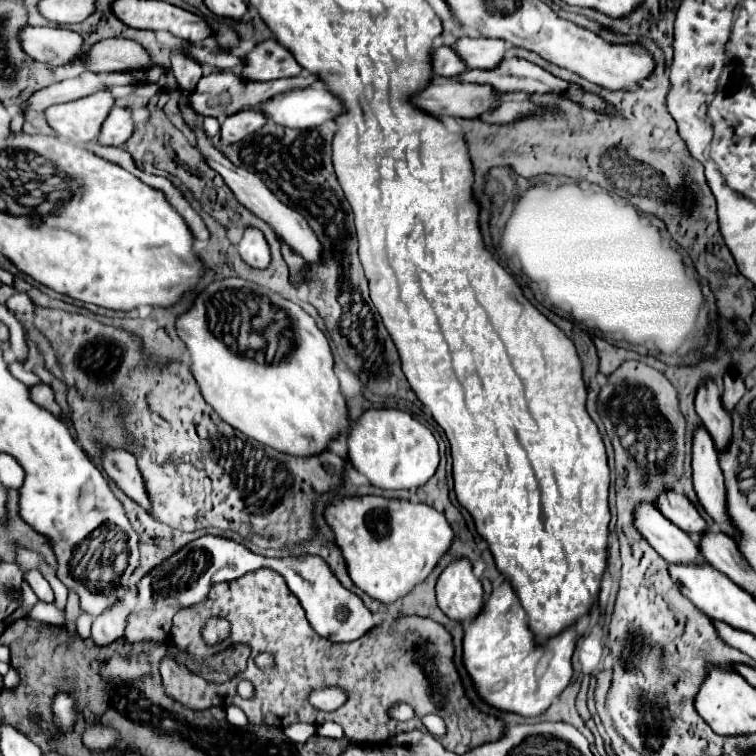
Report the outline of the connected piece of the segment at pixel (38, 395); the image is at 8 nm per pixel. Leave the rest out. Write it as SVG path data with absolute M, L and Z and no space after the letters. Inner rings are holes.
M37 383L33 387L29 387L29 393L31 393L31 399L41 405L43 409L51 411L53 415L61 415L61 407L55 403L53 399L53 391L49 385L43 385L43 383Z

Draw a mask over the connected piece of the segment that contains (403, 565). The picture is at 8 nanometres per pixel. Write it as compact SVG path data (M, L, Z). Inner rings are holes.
M379 495L335 497L331 505L325 507L323 517L335 535L351 581L381 603L393 603L423 581L453 539L449 523L439 511L407 499L387 499Z

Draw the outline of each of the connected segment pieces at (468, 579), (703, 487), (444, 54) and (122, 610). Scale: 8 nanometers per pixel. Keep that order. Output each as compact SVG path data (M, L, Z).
M457 557L455 561L451 561L439 575L437 583L435 583L435 593L437 593L437 603L441 607L441 611L457 621L469 621L473 619L481 607L483 607L483 587L481 581L473 575L471 571L471 561L467 557Z
M701 427L693 431L693 485L697 491L697 497L705 511L715 519L715 523L721 527L723 533L733 535L733 527L729 523L727 511L725 511L725 485L723 485L723 473L717 461L717 447L709 433Z
M445 45L433 49L431 67L433 67L433 73L439 77L455 77L455 75L461 75L465 71L465 65L457 57L457 53Z
M125 599L115 601L93 621L93 641L97 645L109 645L111 641L123 637L125 619L129 615L129 605Z

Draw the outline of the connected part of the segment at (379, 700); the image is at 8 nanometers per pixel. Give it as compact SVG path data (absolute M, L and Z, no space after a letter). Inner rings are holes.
M267 567L251 571L241 579L217 583L205 603L181 609L173 617L171 639L177 643L179 649L191 653L195 659L203 659L217 653L219 649L209 647L201 633L211 617L227 619L231 623L227 645L245 643L251 647L251 655L247 661L247 669L221 685L205 681L173 657L163 657L159 669L165 693L189 709L201 711L213 705L237 705L247 713L249 723L273 727L287 727L295 721L313 725L335 721L343 727L345 737L353 743L377 743L385 741L387 737L399 731L421 729L421 717L435 713L443 717L447 725L447 733L439 737L439 743L447 751L453 751L457 755L467 753L469 743L473 749L503 735L503 721L497 721L493 715L477 711L465 697L459 673L453 665L451 635L443 625L433 619L421 619L419 615L397 617L395 623L383 623L379 627L373 627L357 641L333 643L313 631L309 621L305 619L305 611L299 599L289 591L285 579L281 579L277 571L269 571ZM259 653L271 653L275 657L273 669L257 667L255 657ZM241 681L251 681L253 685L257 685L255 695L251 699L239 697L237 685ZM325 685L339 685L349 693L345 705L341 705L337 711L317 711L307 703L307 695L313 689L321 689ZM397 701L409 703L415 709L417 717L407 723L389 719L385 711Z

